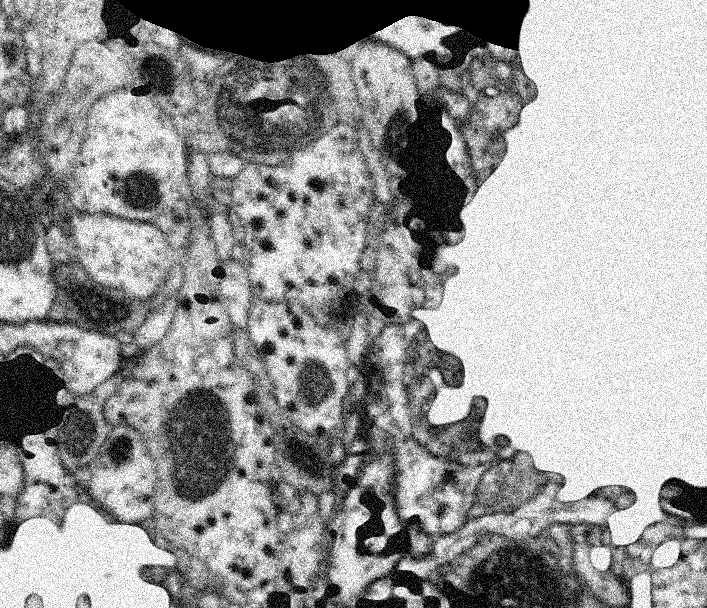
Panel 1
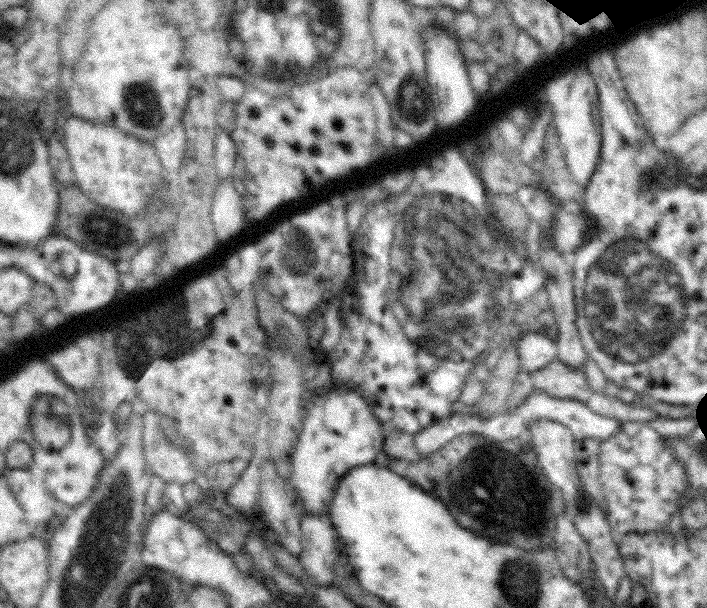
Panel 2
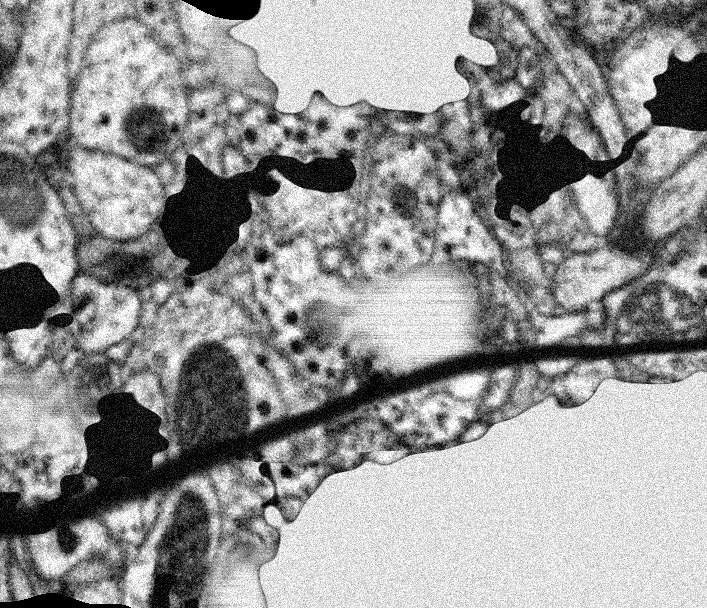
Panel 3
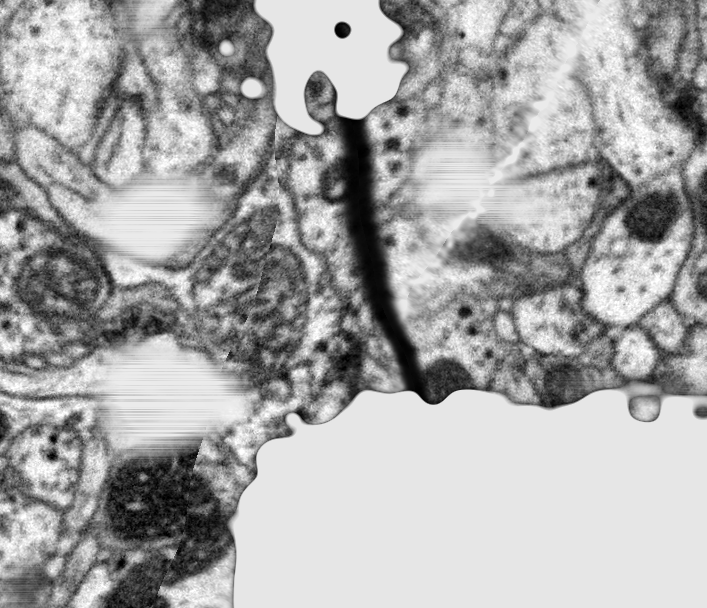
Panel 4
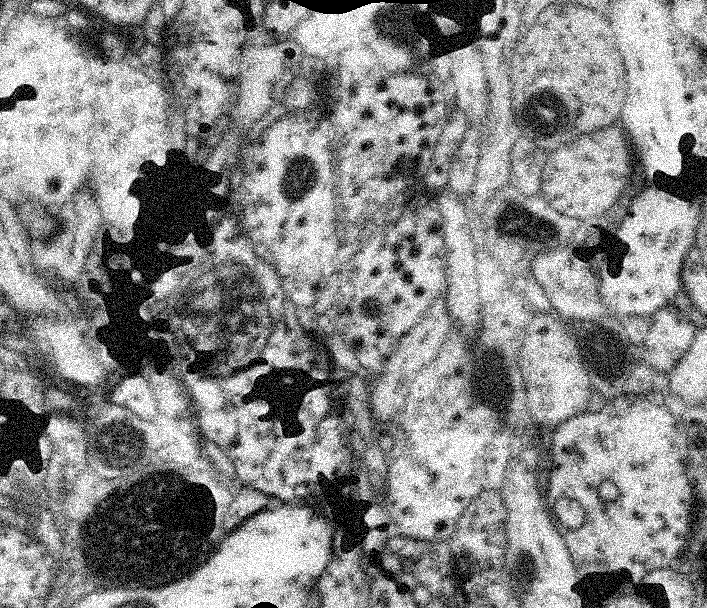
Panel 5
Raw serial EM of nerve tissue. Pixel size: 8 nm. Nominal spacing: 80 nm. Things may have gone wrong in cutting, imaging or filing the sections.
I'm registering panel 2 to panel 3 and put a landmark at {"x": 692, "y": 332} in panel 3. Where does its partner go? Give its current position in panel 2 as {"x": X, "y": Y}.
{"x": 668, "y": 307}

